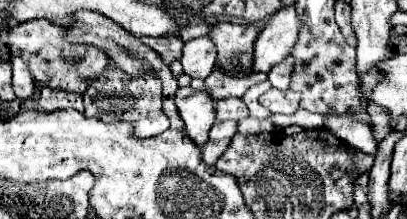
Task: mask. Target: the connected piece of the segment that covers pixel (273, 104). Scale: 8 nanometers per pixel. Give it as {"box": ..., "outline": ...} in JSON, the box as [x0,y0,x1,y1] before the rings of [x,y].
{"box":[260,88,300,114],"outline":[[[272,88],[260,96],[260,104],[268,108],[272,114],[294,114],[298,110],[298,102],[300,102],[300,96],[298,92],[292,92],[292,90],[278,92],[276,88]]]}

